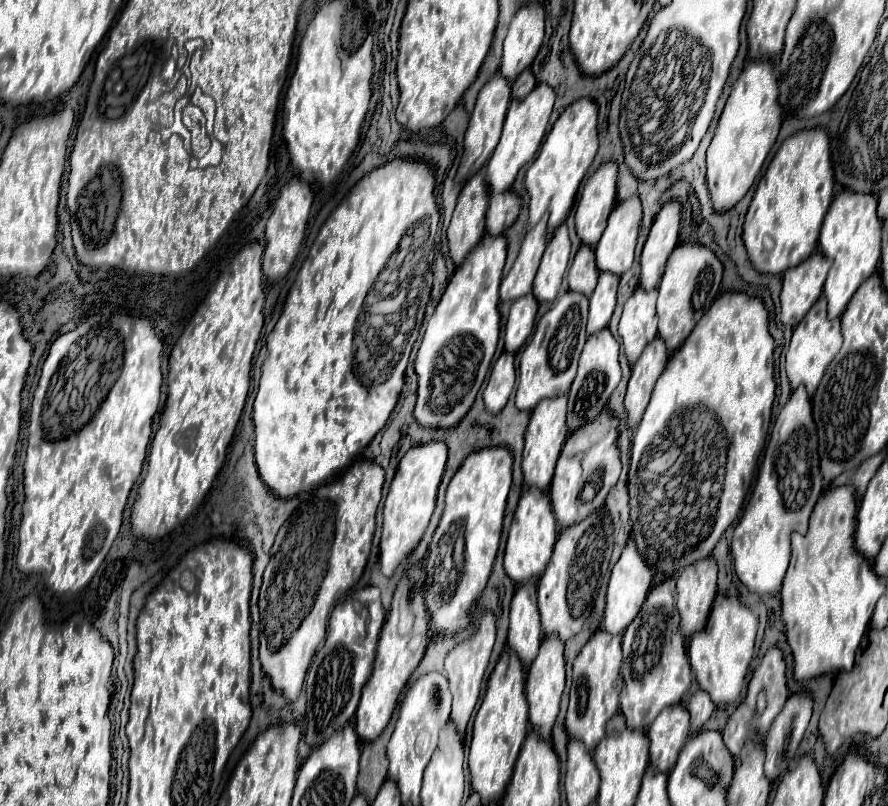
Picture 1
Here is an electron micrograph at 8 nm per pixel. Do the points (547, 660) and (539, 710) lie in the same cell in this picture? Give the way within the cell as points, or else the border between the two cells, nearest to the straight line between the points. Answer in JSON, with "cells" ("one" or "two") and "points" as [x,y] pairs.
{"cells":"one","points":[[542,704]]}

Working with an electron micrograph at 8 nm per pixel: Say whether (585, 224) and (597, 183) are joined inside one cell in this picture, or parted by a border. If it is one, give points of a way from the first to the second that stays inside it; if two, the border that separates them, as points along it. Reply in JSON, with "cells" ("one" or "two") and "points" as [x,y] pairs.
{"cells":"one","points":[[588,200]]}

